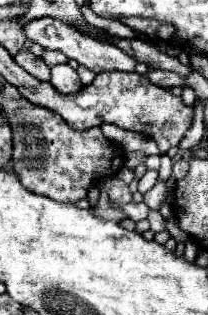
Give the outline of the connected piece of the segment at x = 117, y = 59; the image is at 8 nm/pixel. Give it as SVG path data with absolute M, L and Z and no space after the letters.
M43 17L43 19L35 19L35 21L29 21L25 23L25 35L29 41L33 43L39 43L43 49L55 49L55 51L61 51L65 53L69 59L75 59L79 65L87 67L89 71L93 73L103 73L103 71L129 71L129 73L135 73L135 67L137 67L137 59L133 59L131 55L125 55L125 51L121 51L119 47L111 45L111 43L103 43L103 41L97 41L89 35L83 35L79 33L75 27L69 27L67 23L63 21L57 21L53 17Z

